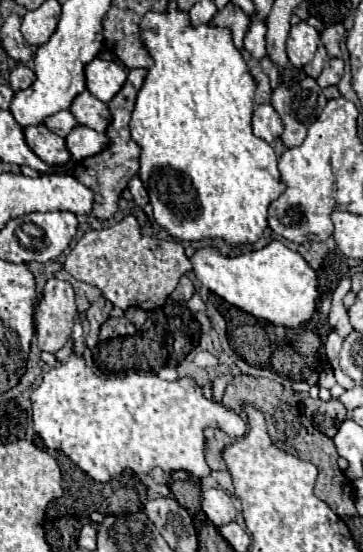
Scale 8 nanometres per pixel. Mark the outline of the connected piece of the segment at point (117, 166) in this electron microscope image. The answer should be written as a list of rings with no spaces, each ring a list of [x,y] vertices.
[[[132,69],[128,73],[128,79],[126,79],[124,87],[120,89],[120,93],[108,103],[108,109],[112,113],[112,121],[110,121],[108,131],[106,131],[106,135],[112,141],[110,147],[104,149],[102,153],[98,153],[98,155],[94,155],[94,157],[78,161],[74,171],[72,171],[72,175],[78,181],[82,181],[86,187],[96,191],[96,201],[94,201],[94,209],[92,209],[94,217],[102,217],[102,219],[112,217],[118,209],[120,193],[124,191],[128,181],[138,173],[140,147],[138,147],[138,143],[134,143],[134,139],[130,139],[130,113],[134,109],[134,101],[136,101],[136,95],[138,95],[138,91],[144,83],[144,77],[146,77],[146,69]]]

